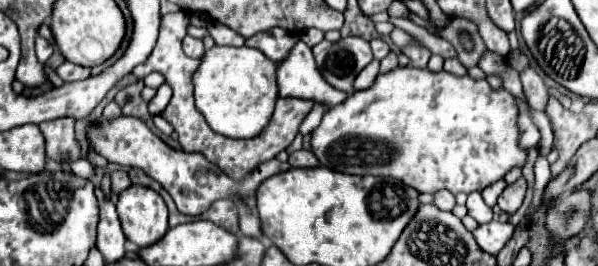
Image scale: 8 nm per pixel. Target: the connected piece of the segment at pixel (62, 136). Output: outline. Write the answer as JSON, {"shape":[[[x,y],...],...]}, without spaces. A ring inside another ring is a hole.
{"shape":[[[57,118],[39,124],[39,130],[45,138],[45,154],[51,160],[61,158],[61,154],[69,154],[73,160],[79,158],[79,142],[75,140],[75,118]]]}

